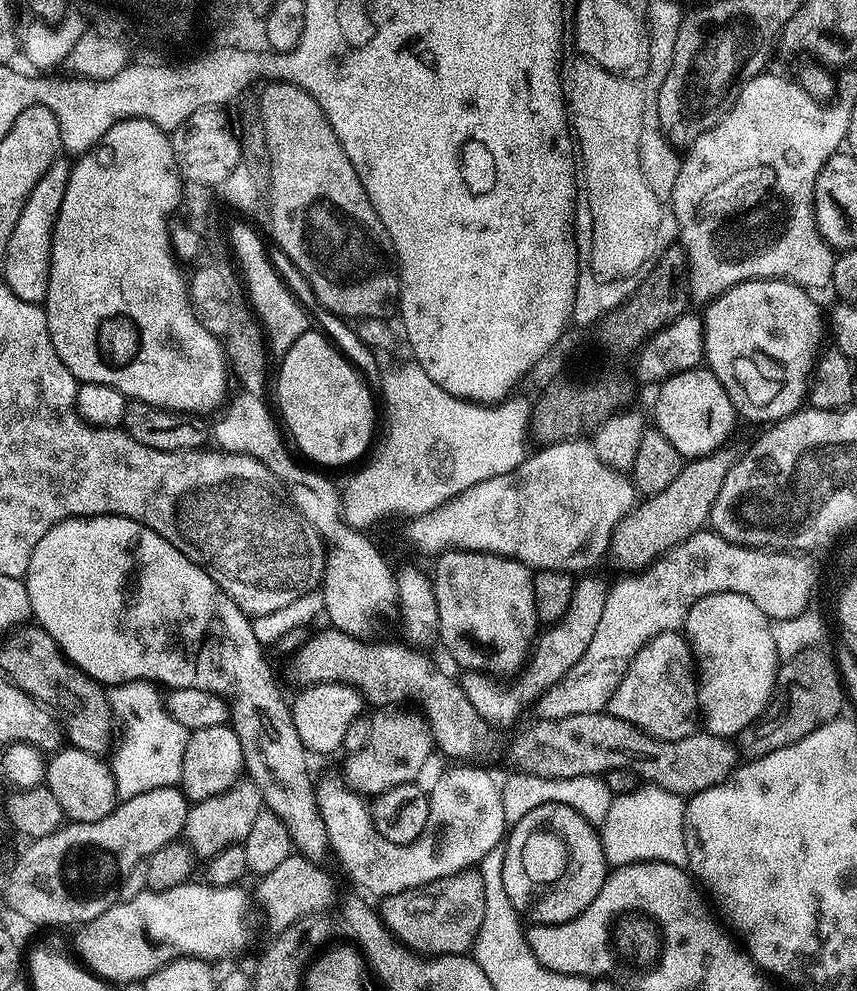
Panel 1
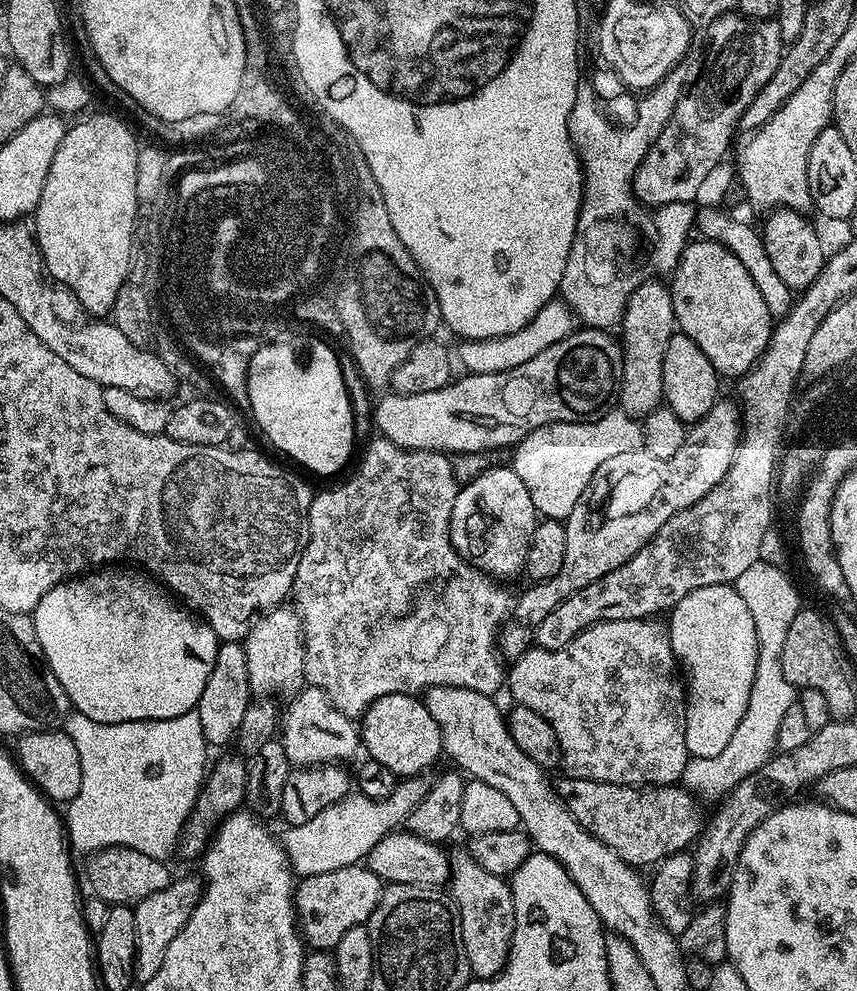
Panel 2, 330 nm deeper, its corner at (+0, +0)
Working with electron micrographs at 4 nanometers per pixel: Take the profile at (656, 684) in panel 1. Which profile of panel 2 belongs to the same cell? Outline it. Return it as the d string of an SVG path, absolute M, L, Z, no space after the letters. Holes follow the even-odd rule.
M652 618L603 620L558 650L529 648L507 669L507 691L512 691L516 704L524 704L550 722L560 743L563 771L568 771L569 777L633 786L675 785L683 777L690 759L686 750L686 688L678 675L668 629L656 622Z

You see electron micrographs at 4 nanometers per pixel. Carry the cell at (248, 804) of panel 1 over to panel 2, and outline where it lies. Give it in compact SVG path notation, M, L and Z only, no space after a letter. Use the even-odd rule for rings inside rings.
M295 607L269 608L249 627L242 643L246 654L246 674L250 678L253 697L285 696L288 698L305 687L304 631Z

